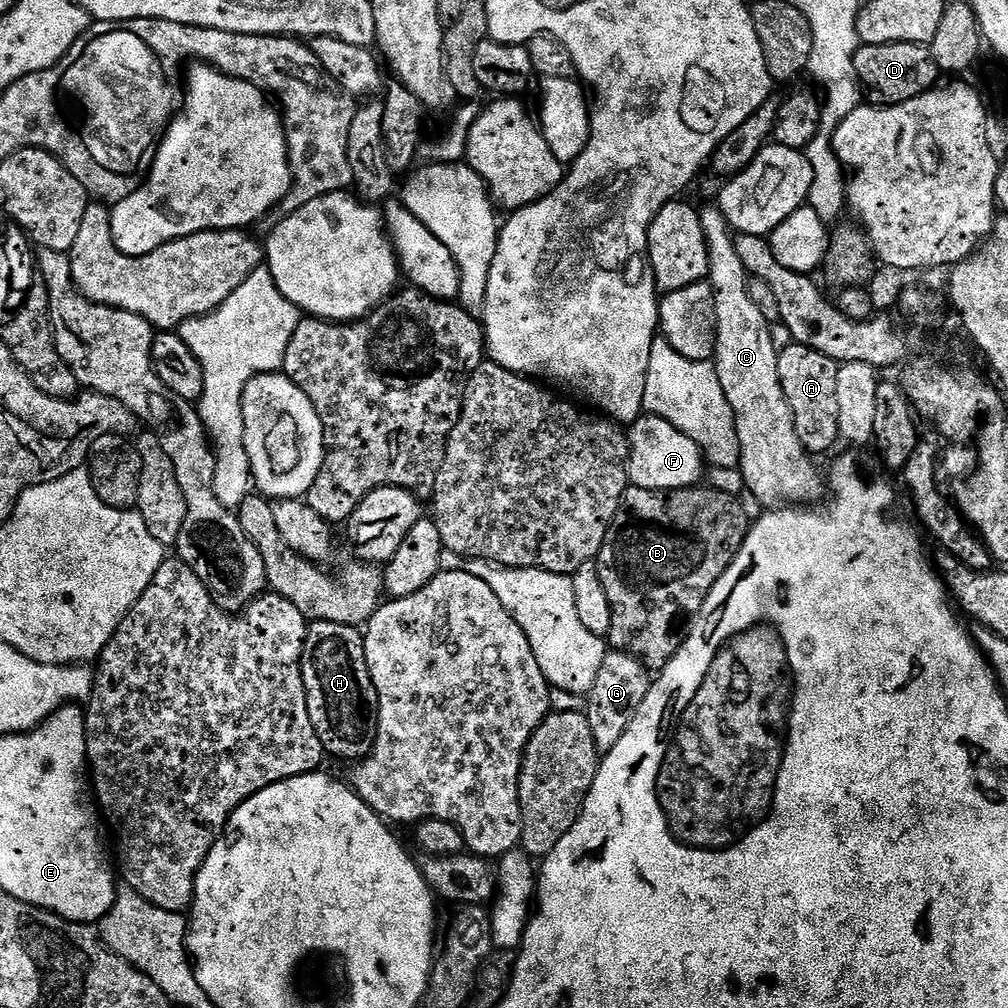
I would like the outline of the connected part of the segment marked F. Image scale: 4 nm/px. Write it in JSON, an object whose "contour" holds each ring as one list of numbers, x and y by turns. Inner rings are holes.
{"contour":[[641,415,639,420,630,426,628,437,628,479,637,488,649,488,650,490,670,490,671,488,690,488,701,483,700,475,706,469,704,453,692,441,689,436,682,434,670,422,666,422,660,416]]}

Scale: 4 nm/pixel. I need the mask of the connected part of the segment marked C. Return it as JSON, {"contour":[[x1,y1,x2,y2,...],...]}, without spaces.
{"contour":[[719,207,703,209,700,212,702,230,708,243,708,280,714,290,714,306,716,307,716,354,714,363,718,382,722,382,722,390,732,407,736,419,736,433,740,443,739,475,744,475,744,484,752,491,752,496,764,506,812,506,823,501,826,496,826,480,820,477,815,468,813,457,798,442,798,434,794,426,794,414,786,402,786,394,782,390,782,382,778,378,778,343,772,337,770,322,762,318,758,306,750,299,748,289,749,274,746,266,742,266,742,258,738,258,733,229]]}

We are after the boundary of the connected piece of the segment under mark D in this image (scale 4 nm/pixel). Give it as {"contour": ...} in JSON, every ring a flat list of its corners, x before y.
{"contour":[[865,44,856,52,856,76,863,91,881,105,910,102,924,92,937,87,941,79,940,67,934,62,931,51,923,44]]}

